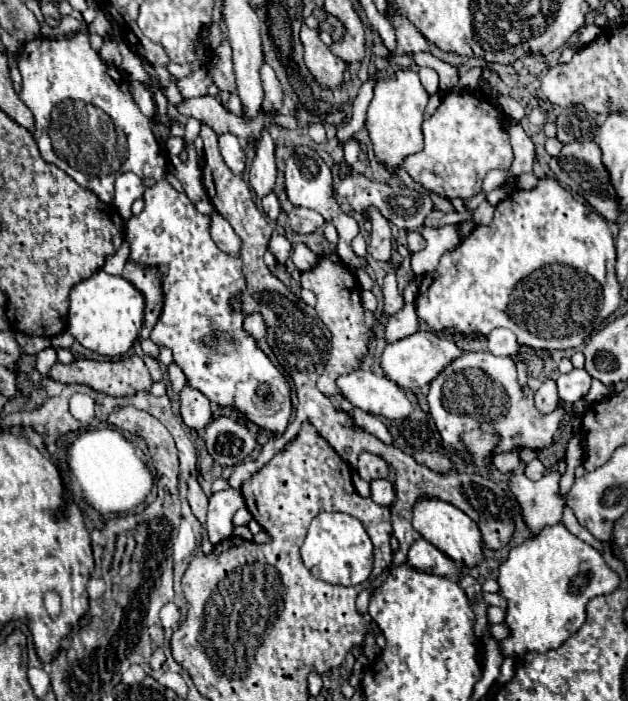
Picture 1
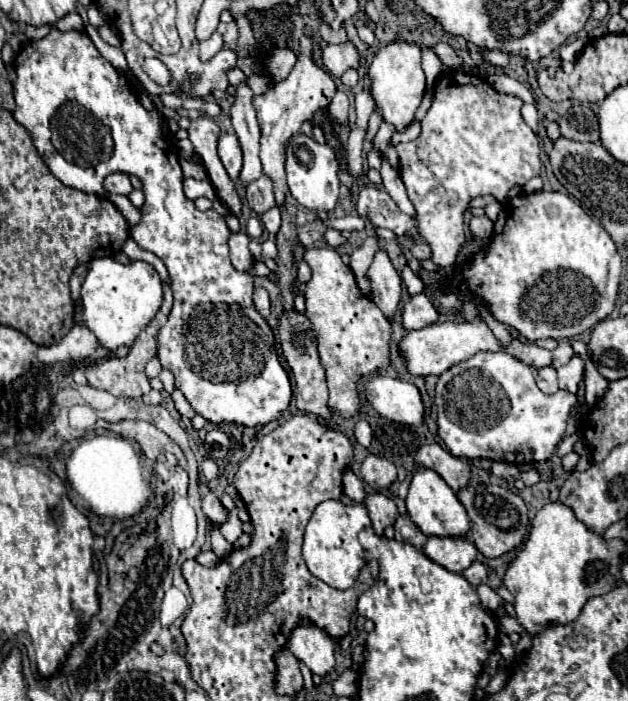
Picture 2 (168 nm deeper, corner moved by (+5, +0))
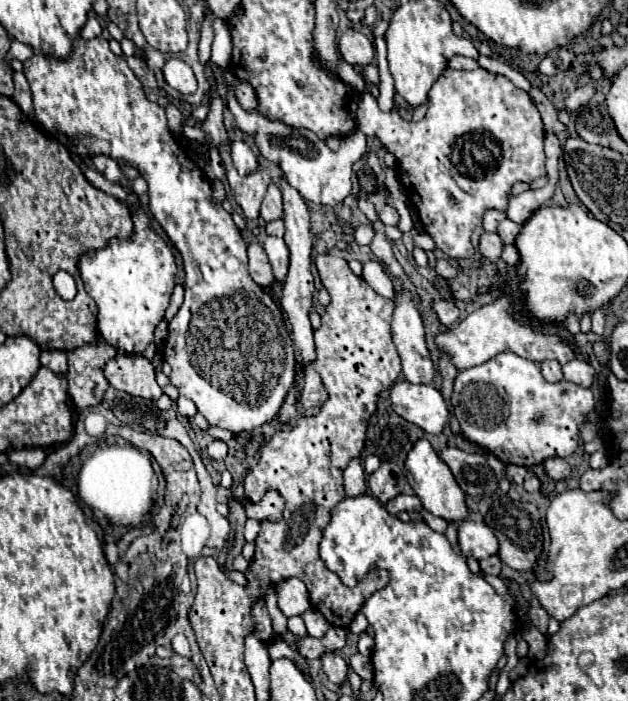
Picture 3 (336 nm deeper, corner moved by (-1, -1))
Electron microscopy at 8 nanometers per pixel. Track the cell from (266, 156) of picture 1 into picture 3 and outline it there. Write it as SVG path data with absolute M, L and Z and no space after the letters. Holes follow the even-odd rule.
M271 183L265 193L265 199L261 205L261 217L267 223L275 221L275 219L283 219L283 197L281 197L281 191L275 183Z

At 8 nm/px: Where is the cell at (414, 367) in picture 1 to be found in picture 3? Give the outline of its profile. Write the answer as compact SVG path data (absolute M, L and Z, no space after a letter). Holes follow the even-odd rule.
M503 293L503 295L495 297L491 303L475 309L457 327L449 329L447 333L437 335L435 343L441 347L441 351L447 351L451 355L457 369L469 369L469 367L483 365L503 351L513 351L525 359L531 359L533 363L555 359L561 365L565 365L567 361L575 359L573 347L567 341L563 341L559 335L543 333L541 329L535 329L529 321L515 319L511 293Z

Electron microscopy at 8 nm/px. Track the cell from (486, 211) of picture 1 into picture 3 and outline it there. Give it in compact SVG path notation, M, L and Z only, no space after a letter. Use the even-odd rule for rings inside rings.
M483 233L481 243L479 243L479 251L481 251L483 259L497 263L501 259L501 251L503 251L501 237L497 233Z

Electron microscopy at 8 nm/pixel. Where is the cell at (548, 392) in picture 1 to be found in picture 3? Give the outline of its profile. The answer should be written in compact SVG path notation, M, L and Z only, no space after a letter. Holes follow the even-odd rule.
M543 361L543 363L541 363L541 371L543 371L543 377L545 377L547 381L551 381L551 383L563 379L561 365L559 365L557 361Z

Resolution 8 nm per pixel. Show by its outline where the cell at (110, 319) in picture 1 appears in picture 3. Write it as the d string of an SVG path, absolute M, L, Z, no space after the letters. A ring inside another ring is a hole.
M127 191L127 207L131 209L133 233L127 239L113 237L103 249L89 249L79 257L79 275L85 291L99 307L97 327L103 339L123 353L143 353L153 341L153 331L165 315L169 297L175 287L175 253L153 229L149 215L143 211L139 197Z

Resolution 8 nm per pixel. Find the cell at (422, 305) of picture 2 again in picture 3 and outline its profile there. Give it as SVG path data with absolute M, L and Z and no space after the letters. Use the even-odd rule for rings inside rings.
M445 299L433 301L433 311L441 319L441 323L447 325L447 327L455 325L459 321L459 317L461 317L461 311L457 309L457 305L453 301L445 301Z

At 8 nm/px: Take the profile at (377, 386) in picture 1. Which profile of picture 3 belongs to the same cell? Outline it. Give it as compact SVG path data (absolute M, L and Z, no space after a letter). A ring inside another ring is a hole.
M397 381L391 387L391 403L397 415L419 425L425 433L439 435L449 423L449 409L443 395L431 385Z

